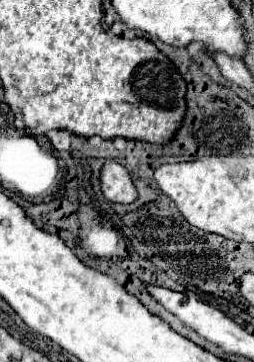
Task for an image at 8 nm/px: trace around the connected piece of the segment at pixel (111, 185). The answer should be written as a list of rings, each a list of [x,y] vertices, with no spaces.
[[[107,160],[101,170],[101,190],[109,202],[131,204],[137,200],[137,188],[133,186],[129,172],[115,160]]]

